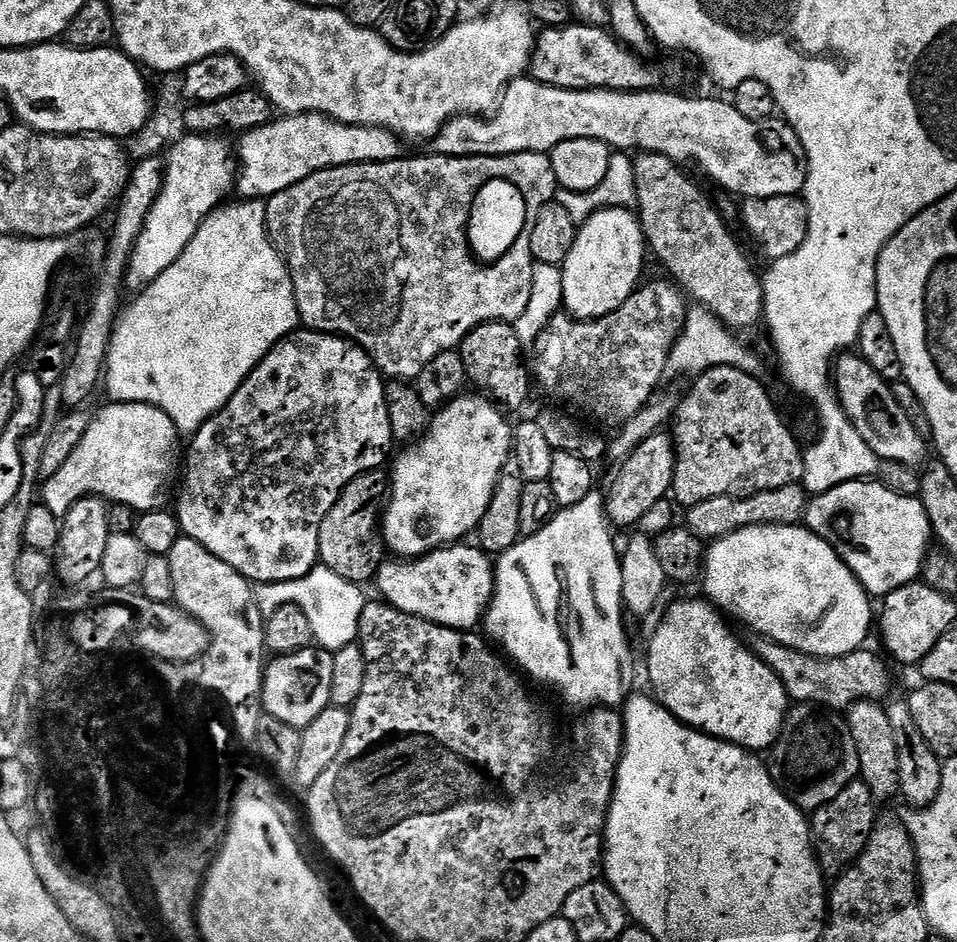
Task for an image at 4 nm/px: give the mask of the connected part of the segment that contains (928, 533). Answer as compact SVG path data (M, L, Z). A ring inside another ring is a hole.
M867 479L851 480L842 486L834 486L834 490L826 490L820 496L812 496L804 512L803 523L840 555L842 562L846 562L848 569L856 575L858 582L872 598L883 598L902 586L917 583L924 570L924 559L930 551L928 543L934 540L932 527L920 499L894 494L894 490L886 485Z

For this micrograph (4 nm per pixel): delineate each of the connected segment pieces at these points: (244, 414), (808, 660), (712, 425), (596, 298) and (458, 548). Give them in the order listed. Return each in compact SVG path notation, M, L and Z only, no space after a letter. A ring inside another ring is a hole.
M297 330L285 340L279 340L266 354L266 358L262 358L260 365L245 378L242 386L238 386L238 390L230 398L230 402L226 402L223 410L215 412L191 437L188 469L185 472L183 469L182 472L184 489L174 505L181 533L187 539L206 546L206 550L210 550L214 558L222 558L226 566L234 566L234 570L238 570L248 581L257 585L290 582L310 574L320 559L320 527L326 514L330 514L334 502L338 502L344 487L364 472L383 469L389 463L388 451L391 450L392 444L394 445L394 437L390 430L390 414L384 397L385 387L381 373L372 363L372 359L365 354L364 349L343 336L334 336L330 332Z
M752 634L749 637L746 640L749 650L766 662L774 674L778 674L782 686L788 691L789 701L796 704L819 704L822 708L847 710L863 700L880 702L889 695L887 692L892 686L892 676L887 666L869 650L841 656L811 656L765 636Z
M718 364L691 381L692 389L677 403L670 435L676 442L676 469L671 495L677 505L690 509L706 498L753 496L762 490L800 484L804 479L802 444L784 425L772 396L743 367Z
M603 208L577 227L574 246L562 265L564 308L578 320L597 320L622 306L641 287L646 241L639 215L626 208Z
M457 542L451 546L445 546L427 552L419 558L392 558L380 565L376 573L374 587L385 604L392 604L395 608L408 614L414 614L423 620L429 620L435 624L441 624L447 628L459 628L472 630L483 621L484 614L488 610L488 603L496 589L496 570L494 560L489 553L479 546L471 548L468 542Z

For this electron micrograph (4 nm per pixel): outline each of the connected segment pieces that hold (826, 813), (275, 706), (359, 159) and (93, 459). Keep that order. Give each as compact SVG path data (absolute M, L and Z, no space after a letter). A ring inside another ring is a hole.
M862 779L850 782L826 806L811 813L810 827L812 829L812 843L816 849L816 861L820 863L820 871L825 877L836 878L841 872L850 867L857 858L866 850L872 833L878 827L876 820L876 795L866 786Z
M319 646L298 649L294 653L277 655L267 661L264 669L262 708L267 715L299 730L310 726L322 710L331 704L330 681L334 674L332 653Z
M297 112L273 118L270 123L243 133L238 140L238 175L235 191L245 200L264 200L318 170L347 164L381 164L401 159L401 137L389 128L343 124L321 112Z
M107 403L106 407L104 407L98 414L95 413L90 426L86 430L86 434L82 436L82 441L78 444L77 449L70 454L69 461L62 466L61 470L58 470L57 474L45 479L40 492L43 505L46 505L48 509L50 509L50 511L59 518L62 518L66 513L69 512L69 508L74 504L74 502L81 500L86 496L98 496L101 499L110 501L111 503L128 505L139 513L148 512L150 509L161 508L166 504L165 492L169 488L175 474L176 477L178 474L178 468L176 472L176 448L178 446L178 439L180 439L180 433L174 426L173 420L164 411L158 410L157 407L140 403Z

